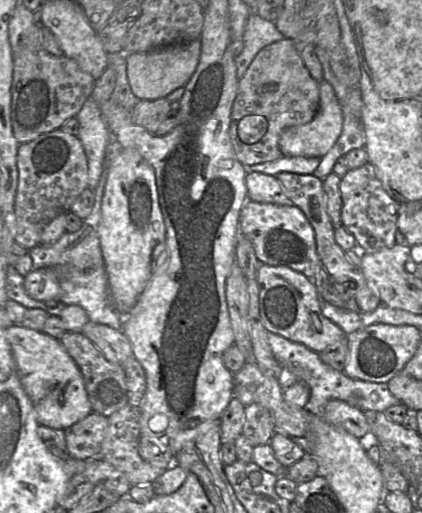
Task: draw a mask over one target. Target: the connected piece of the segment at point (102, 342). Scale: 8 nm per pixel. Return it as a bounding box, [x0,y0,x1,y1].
[80,321,133,366]

